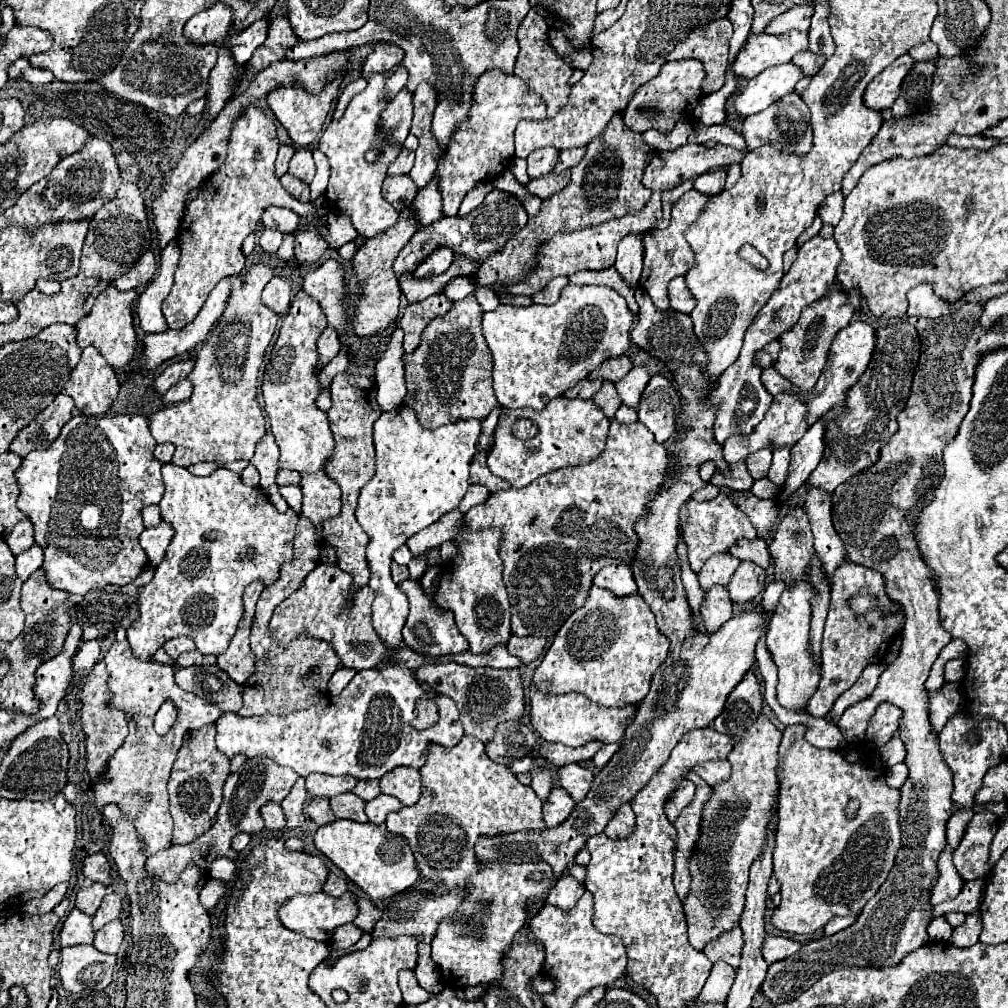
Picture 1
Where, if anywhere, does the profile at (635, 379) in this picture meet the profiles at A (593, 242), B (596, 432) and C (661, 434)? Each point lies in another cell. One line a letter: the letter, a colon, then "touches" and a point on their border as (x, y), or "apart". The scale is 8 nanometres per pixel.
A: apart
B: apart
C: touches (643, 391)

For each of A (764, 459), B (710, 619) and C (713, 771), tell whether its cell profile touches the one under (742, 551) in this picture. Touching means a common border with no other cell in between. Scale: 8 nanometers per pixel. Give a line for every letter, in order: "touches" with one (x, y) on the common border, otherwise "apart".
A: apart
B: apart
C: apart

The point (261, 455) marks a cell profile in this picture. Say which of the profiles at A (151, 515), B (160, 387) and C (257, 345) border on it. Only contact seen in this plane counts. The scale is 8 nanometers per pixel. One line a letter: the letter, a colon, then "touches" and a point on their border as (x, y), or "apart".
A: apart
B: apart
C: touches (255, 447)

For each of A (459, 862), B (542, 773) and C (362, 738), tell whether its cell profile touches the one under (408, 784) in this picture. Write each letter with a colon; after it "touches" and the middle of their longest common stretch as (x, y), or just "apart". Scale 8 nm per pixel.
A: touches (420, 790)
B: apart
C: touches (399, 766)

